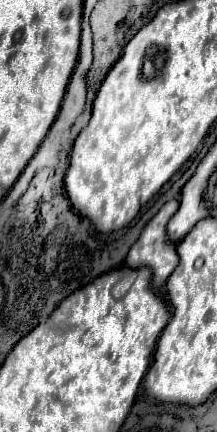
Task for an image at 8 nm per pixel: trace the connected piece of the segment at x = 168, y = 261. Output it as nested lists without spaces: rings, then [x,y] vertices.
[[[178,200],[166,202],[158,214],[146,224],[140,238],[132,244],[126,264],[130,268],[146,266],[152,270],[152,286],[160,288],[178,264],[176,246],[166,238],[166,224],[178,210]]]

